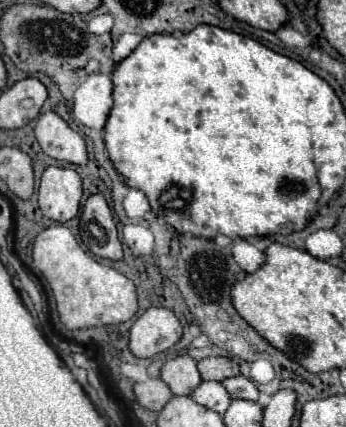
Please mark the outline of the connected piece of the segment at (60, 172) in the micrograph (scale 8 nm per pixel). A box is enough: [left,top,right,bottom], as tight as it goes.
[39,166,81,222]

